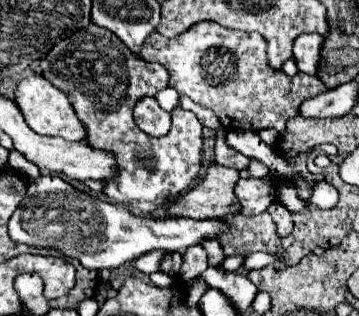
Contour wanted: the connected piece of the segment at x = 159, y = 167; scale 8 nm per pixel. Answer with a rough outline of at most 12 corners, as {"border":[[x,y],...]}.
{"border":[[91,25],[41,61],[115,153],[111,201],[151,213],[199,177],[203,125],[175,107],[165,137],[133,121],[169,85],[161,63]]}

